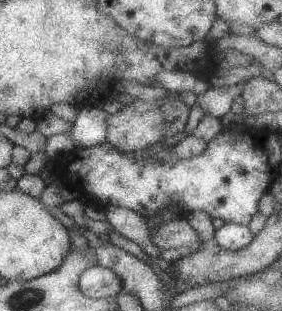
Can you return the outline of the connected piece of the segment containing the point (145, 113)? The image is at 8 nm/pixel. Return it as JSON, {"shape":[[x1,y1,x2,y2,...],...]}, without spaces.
{"shape":[[136,97,130,104,122,106,118,112,108,113,106,116,105,142,117,151,135,154,161,142,163,136,164,118,158,103,143,102]]}

